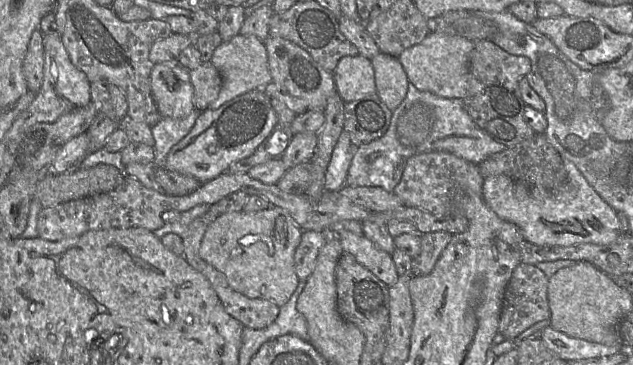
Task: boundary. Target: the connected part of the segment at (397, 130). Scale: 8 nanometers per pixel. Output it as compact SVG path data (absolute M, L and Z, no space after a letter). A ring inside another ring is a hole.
M408 84L406 97L393 111L385 134L367 145L355 148L346 185L351 187L381 187L393 192L400 182L407 160L421 153L444 151L479 164L507 146L495 141L477 126L463 106L461 98L444 98Z

